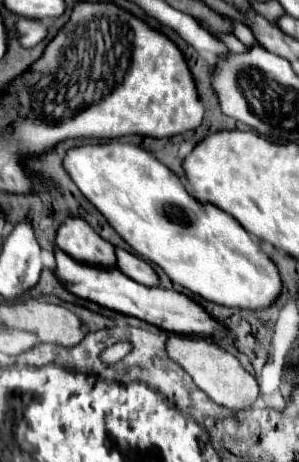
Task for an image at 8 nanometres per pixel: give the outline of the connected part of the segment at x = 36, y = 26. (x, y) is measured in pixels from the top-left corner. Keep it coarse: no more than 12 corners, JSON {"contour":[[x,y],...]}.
{"contour":[[16,20],[16,34],[22,48],[36,46],[46,38],[48,24]]}

